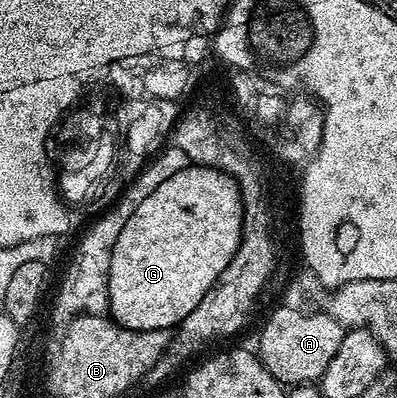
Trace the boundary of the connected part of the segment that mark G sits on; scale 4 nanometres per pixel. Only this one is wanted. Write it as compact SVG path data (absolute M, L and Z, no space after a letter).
M188 163L185 169L177 168L164 183L158 185L153 192L134 210L134 215L127 220L126 225L122 228L122 233L118 241L114 243L113 253L110 255L109 267L109 295L108 310L110 317L116 324L126 329L136 329L138 332L153 332L156 329L163 331L179 326L181 322L190 315L190 311L202 303L202 295L210 291L210 287L226 271L230 259L234 259L234 251L238 251L240 246L240 236L244 226L244 203L240 197L239 187L236 185L236 179L228 173L224 173L219 167L213 167L208 163Z

